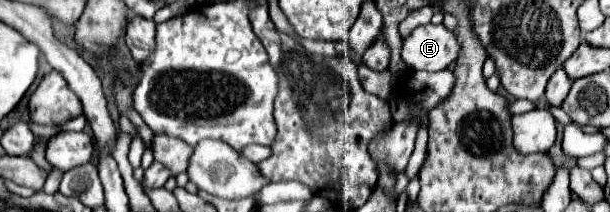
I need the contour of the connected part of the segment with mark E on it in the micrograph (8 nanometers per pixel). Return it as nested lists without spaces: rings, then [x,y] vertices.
[[[421,25],[403,39],[401,57],[409,71],[441,71],[459,55],[457,35],[445,25]]]

